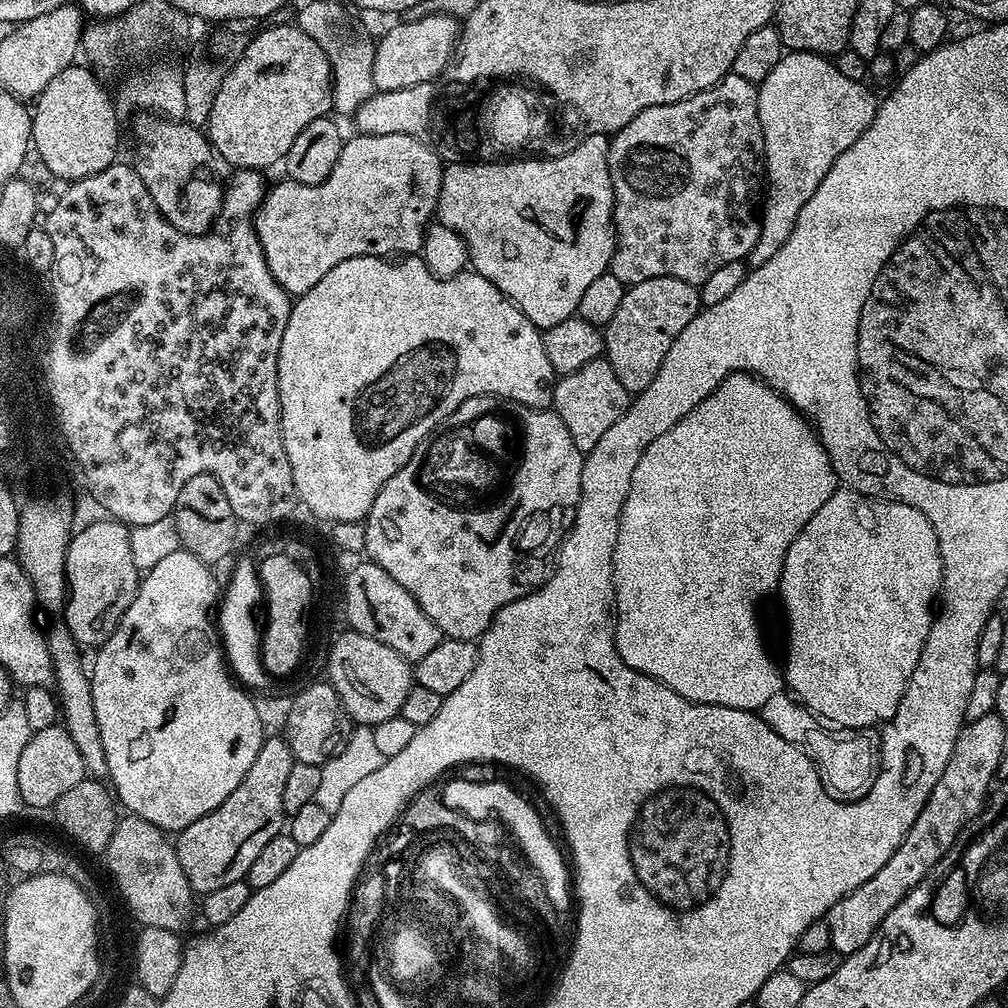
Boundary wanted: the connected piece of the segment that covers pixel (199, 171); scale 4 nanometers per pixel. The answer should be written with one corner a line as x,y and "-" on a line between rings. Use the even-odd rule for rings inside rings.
142,114
136,120
136,173
142,178
150,198
154,198
154,206
182,234
191,236
206,236
213,231
216,220
220,217
220,204
224,200
222,184
212,177
208,163
214,160
212,145
208,143
207,135
196,128
191,128
184,120
165,119
159,114

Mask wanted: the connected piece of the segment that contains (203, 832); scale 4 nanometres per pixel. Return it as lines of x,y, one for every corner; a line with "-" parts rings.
269,735
258,750
254,766
246,770
246,778
238,782
234,794
230,794
230,798
226,798
222,806
210,810
210,814
198,818
198,822
190,822
190,826
186,826
178,833
174,840
178,862
182,862
182,870
190,882
193,893
207,894
219,890
221,886
230,886
230,882
245,879
250,865
265,848
266,842
285,831
286,813
282,806
282,786
286,786
286,777
290,770
294,770
296,764
296,759
292,756
290,746
284,741
283,735

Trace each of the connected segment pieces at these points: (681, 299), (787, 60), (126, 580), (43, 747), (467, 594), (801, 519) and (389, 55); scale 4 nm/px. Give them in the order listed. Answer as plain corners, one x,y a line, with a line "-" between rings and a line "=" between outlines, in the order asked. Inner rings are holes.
646,278
646,282
625,287
618,311
602,331
603,355
610,366
614,366
618,382
626,386
629,394
646,390
646,386
654,382
654,374
658,374
658,366
662,366
662,358
666,358
674,338
686,330
690,318
699,314
701,307
699,287
690,282
682,282
682,278
=
793,52
781,56
778,66
766,74
758,86
758,118
764,135
764,170
766,173
766,191
762,196
760,212
760,240
752,247
750,257
753,265
769,260
778,254
780,247
787,242
796,225
798,214
810,194
818,190
822,178
834,166
834,162
843,152
850,150
854,142
872,125
872,119
878,107
878,96
867,83
845,78
838,74
835,63
812,52
=
103,518
88,524
84,529
77,531
68,544
68,553
64,563
64,574
68,581
68,591
62,609
62,623
68,627
70,634
77,644
85,649
99,649
101,644
107,642
110,634
118,626
122,614
134,602
136,592
140,588
142,573
134,566
134,557
130,550
130,528
118,520
=
59,723
33,732
22,749
22,758
18,758
20,803
27,807
29,804
32,808
51,809
66,790
78,786
85,778
82,754
78,754
78,746
74,746
70,734
=
532,408
525,409
524,414
526,416
524,432
528,432
528,456
524,456
524,468
520,468
520,476
516,476
516,488
512,488
512,496
508,496
508,500
504,500
504,504
500,504
500,508
496,508
496,512
484,512
484,516
464,516
464,512
448,512
448,508
440,508
440,504
436,504
436,500
428,500
428,496
424,496
424,492
420,492
420,488
416,488
416,484
412,484
412,472
416,472
416,464
406,462
406,466
402,466
402,470
398,470
398,474
394,474
394,478
390,478
386,482
386,486
382,486
378,498
374,498
374,506
366,517
364,552
367,559
371,563
382,566
382,570
386,570
386,574
390,574
390,578
394,578
394,582
398,582
398,586
402,586
402,590
406,590
406,594
410,594
410,598
414,598
414,602
418,602
418,606
422,606
426,618
430,618
430,622
434,622
434,626
438,626
438,630
449,640
479,641
480,635
488,629
494,614
498,614
498,610
502,610
502,606
542,587
548,580
564,533
576,516
576,507
580,501
580,491
582,490
582,466
585,453
580,452
578,446
573,446
573,448
570,446
532,448
=
734,372
727,376
714,390
686,414
666,434
654,438
650,446
644,447
642,458
638,458
638,466
634,466
634,478
630,478
630,491
620,511
620,525
616,549
612,559
612,591
614,593
614,627
616,629
616,649
634,670
662,682
674,694
682,694
695,704
713,704
737,708
747,712
756,712
766,701
774,698
782,690
782,672
772,661
764,640
760,637
760,624
756,621
756,603
775,589
780,582
782,566
786,562
786,550
790,550
790,542
802,534
802,526
826,506
828,499
838,491
836,472
832,468
830,458
822,446
813,425
809,423
803,412
799,412
787,398
781,396
775,388
765,384
763,380
750,372
=
429,15
418,18
412,23
398,22
384,37
375,41
373,54
372,82
375,91
389,92
390,90
406,90
410,86
419,84
431,84
437,78
440,71
451,65
458,47
458,41
462,35
461,25
455,16

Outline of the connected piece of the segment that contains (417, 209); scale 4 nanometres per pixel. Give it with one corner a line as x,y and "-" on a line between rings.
356,134
353,137
353,140
344,140
338,162
334,162
334,170
330,170
322,182
303,184
281,179
281,184
273,188
271,185
265,191
264,200
254,217
256,237
260,239
270,274
274,274
278,286
282,286
293,298
299,298
310,290
310,286
322,282
322,278
326,278
338,262
346,262
346,258
392,258
397,254
419,253
423,246
425,231
433,219
444,177
445,165
440,164
436,157
437,149
406,134

